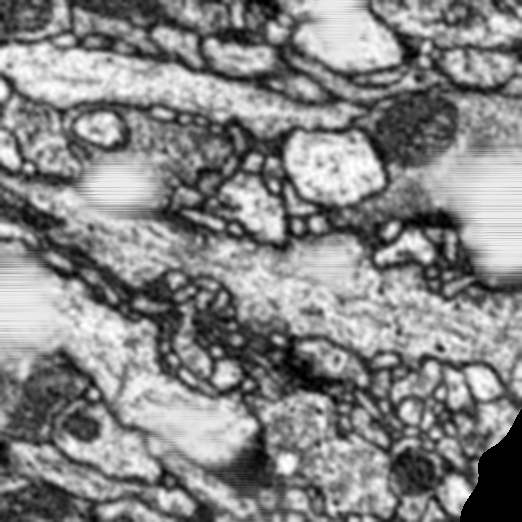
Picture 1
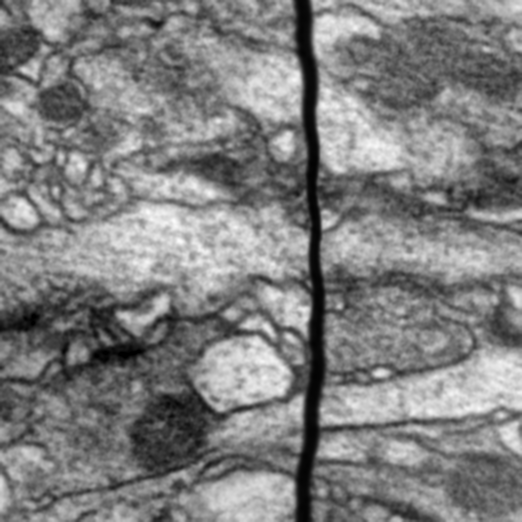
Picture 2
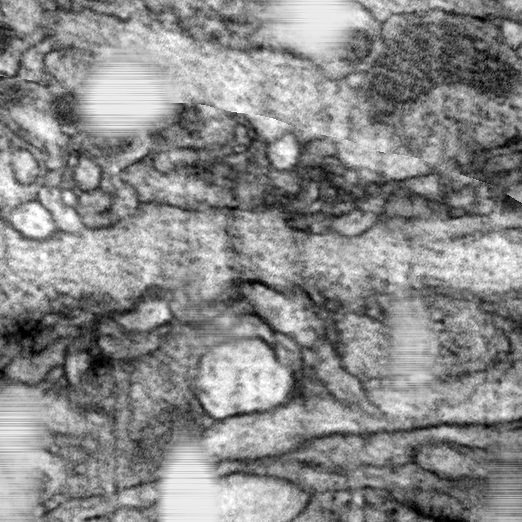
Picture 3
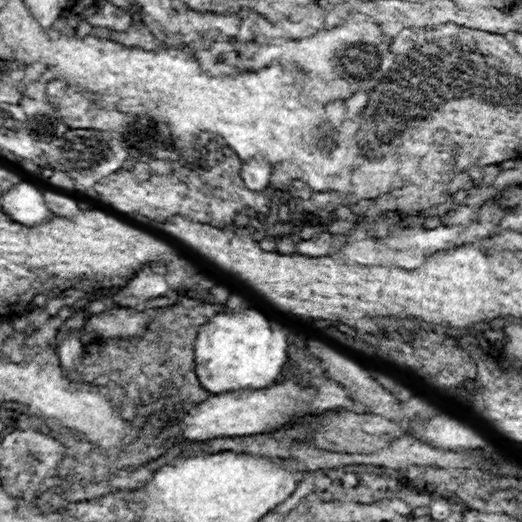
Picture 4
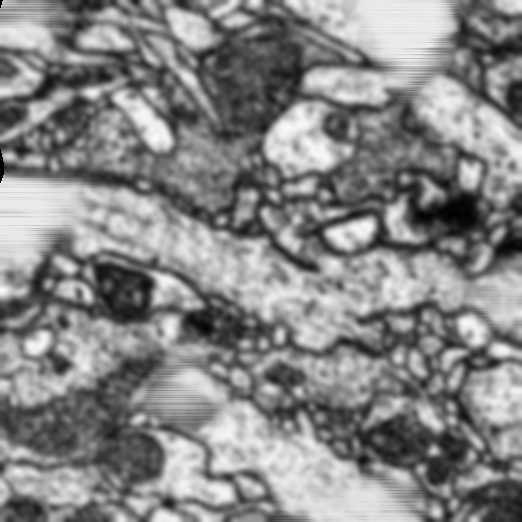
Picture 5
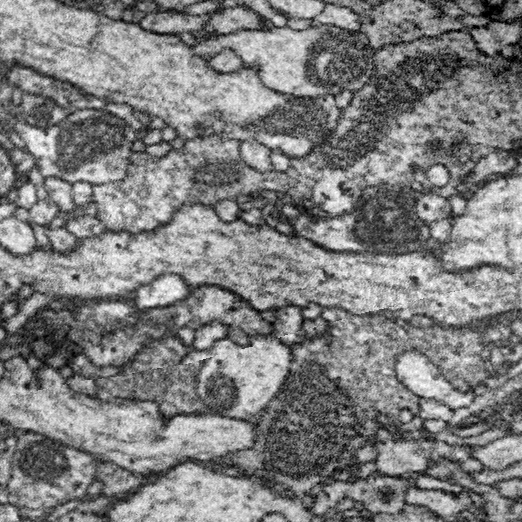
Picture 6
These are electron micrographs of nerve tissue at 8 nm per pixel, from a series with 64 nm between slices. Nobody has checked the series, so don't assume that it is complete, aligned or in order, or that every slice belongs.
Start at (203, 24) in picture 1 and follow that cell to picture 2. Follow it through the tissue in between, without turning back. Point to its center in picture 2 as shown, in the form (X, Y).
(473, 498)

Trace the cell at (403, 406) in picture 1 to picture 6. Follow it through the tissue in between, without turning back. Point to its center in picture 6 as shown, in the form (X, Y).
(61, 192)

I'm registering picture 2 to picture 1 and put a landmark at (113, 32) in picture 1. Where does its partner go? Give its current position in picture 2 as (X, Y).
(455, 437)

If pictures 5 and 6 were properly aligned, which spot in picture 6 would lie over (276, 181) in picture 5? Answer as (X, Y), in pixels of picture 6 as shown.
(237, 333)

